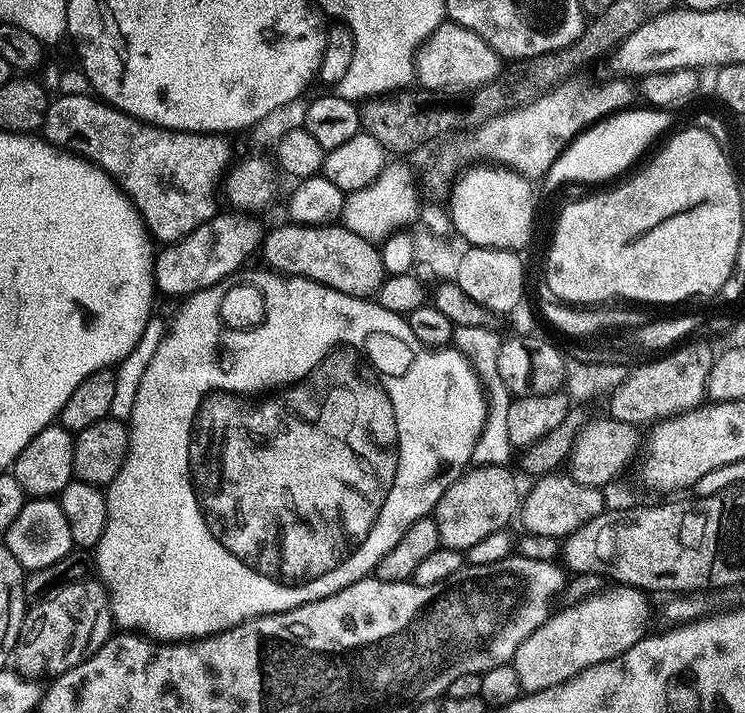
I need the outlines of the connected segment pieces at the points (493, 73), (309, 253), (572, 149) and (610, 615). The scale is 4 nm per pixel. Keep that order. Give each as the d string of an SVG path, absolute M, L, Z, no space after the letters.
M445 22L425 37L423 43L416 49L414 63L416 65L415 79L418 84L420 80L421 84L419 84L419 87L432 93L440 92L443 88L469 88L469 90L475 90L481 88L483 84L493 83L499 77L502 57L482 37L474 34L474 30L466 30L466 26L461 24Z
M336 222L314 225L285 223L273 232L271 229L262 241L262 256L264 252L269 269L285 276L305 276L308 280L363 300L379 293L386 279L386 271L381 249L373 241L358 238L358 234Z
M638 106L623 109L596 121L568 144L544 177L544 183L552 190L556 189L560 184L560 170L565 166L574 177L582 178L586 182L602 182L601 184L604 184L610 178L617 179L645 152L658 134L665 135L667 133L666 128L672 122L671 116L673 115L667 109Z
M628 584L608 586L577 604L568 604L564 609L553 611L548 621L514 654L510 661L518 670L518 682L522 682L522 693L541 692L550 686L558 686L594 666L606 662L634 646L649 631L649 593L643 588L632 588Z

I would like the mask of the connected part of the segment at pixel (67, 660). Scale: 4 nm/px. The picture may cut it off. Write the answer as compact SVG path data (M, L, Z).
M86 578L67 584L59 591L44 597L42 600L35 601L25 611L24 621L20 627L20 636L16 640L16 645L10 657L11 667L19 674L29 680L37 682L43 681L43 676L55 678L78 666L86 658L90 658L101 646L107 642L109 636L114 632L114 621L112 618L112 607L108 605L108 594L104 585L99 581L90 581Z

